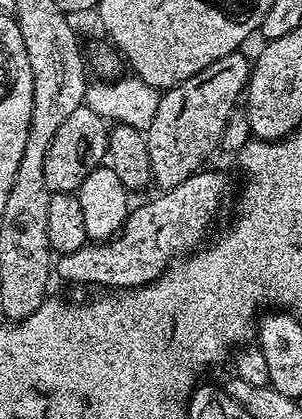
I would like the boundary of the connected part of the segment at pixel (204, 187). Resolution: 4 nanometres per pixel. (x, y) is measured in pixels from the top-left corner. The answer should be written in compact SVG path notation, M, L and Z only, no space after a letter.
M207 172L194 173L176 189L168 189L159 195L163 197L155 197L136 209L134 206L128 212L127 222L119 230L117 239L88 243L77 251L62 254L57 261L58 276L60 273L65 280L77 281L81 285L120 289L137 289L156 281L169 268L169 263L204 244L203 236L223 205L227 181L219 173Z

